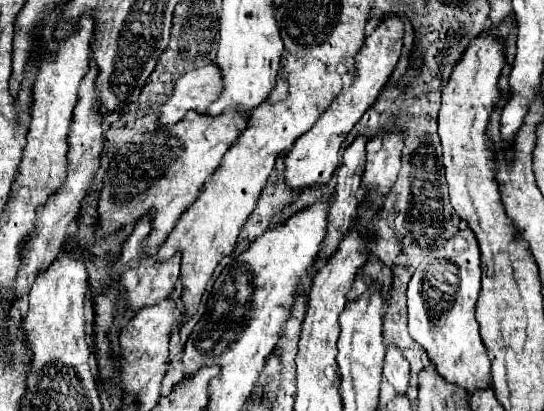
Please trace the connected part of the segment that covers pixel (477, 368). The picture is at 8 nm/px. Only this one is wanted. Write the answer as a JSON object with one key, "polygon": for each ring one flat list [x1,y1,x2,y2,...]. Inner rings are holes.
{"polygon":[[469,228,459,230,443,248,415,270,407,288,407,318,411,338,427,352,437,374,467,394,489,386,489,358,479,336,475,304,481,288,477,238]]}

